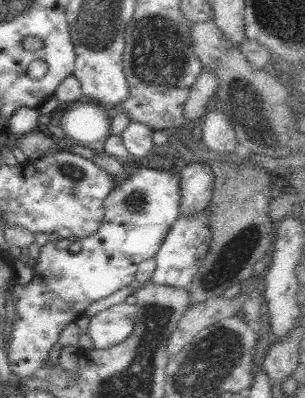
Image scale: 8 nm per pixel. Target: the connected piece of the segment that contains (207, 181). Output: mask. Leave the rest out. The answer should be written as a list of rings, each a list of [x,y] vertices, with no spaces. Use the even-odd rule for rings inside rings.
[[[191,162],[178,173],[180,176],[180,215],[193,217],[199,211],[205,211],[211,201],[214,187],[214,173],[209,163]]]

